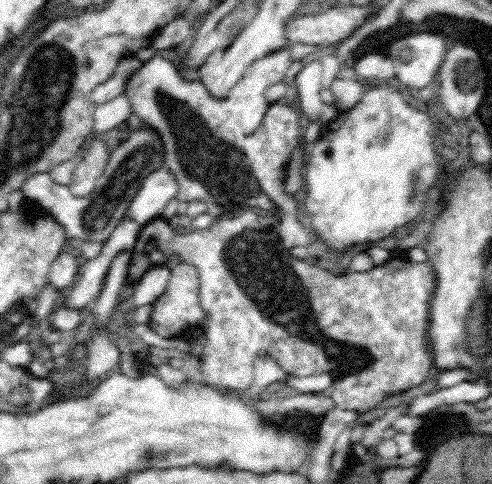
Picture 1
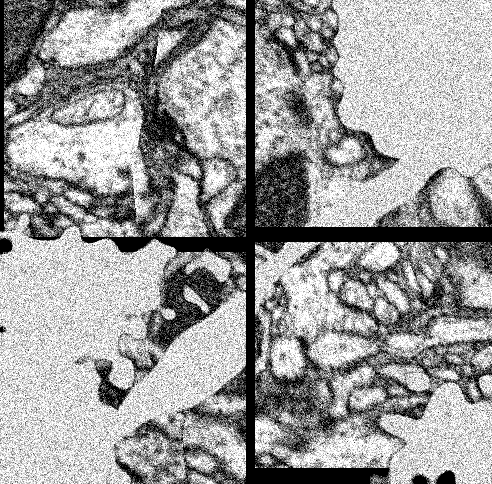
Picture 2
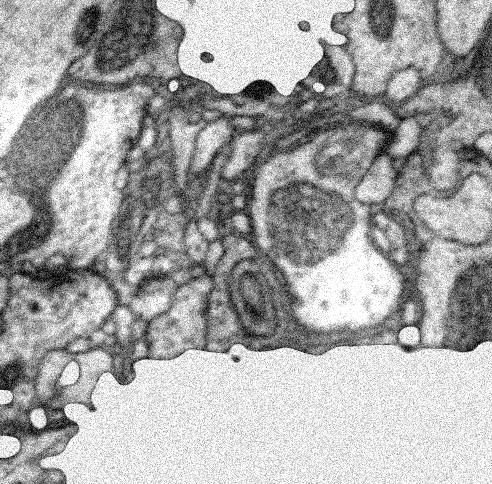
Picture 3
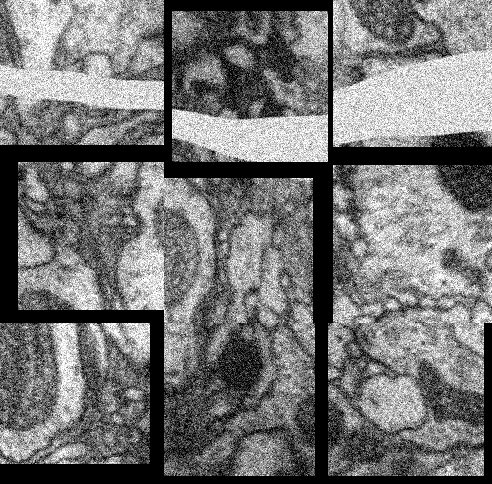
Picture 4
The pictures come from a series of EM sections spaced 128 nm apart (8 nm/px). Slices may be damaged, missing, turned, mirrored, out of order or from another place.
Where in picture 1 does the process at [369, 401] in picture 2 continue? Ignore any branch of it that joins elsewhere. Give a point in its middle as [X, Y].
[61, 274]

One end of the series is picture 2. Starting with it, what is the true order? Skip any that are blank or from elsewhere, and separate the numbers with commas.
2, 1, 3, 4

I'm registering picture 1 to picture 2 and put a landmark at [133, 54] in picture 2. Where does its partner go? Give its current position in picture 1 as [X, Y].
[433, 238]

